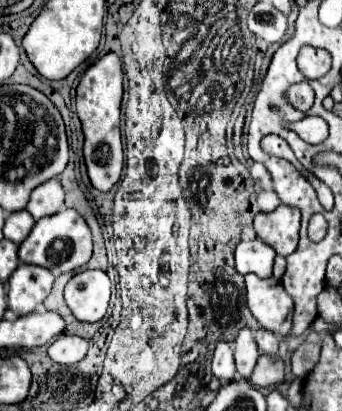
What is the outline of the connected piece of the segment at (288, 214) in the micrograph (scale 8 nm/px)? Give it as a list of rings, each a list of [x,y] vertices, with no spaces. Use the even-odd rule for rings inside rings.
[[[280,204],[272,212],[260,212],[254,216],[254,230],[260,240],[276,250],[280,256],[288,256],[298,246],[300,210],[296,206]]]

